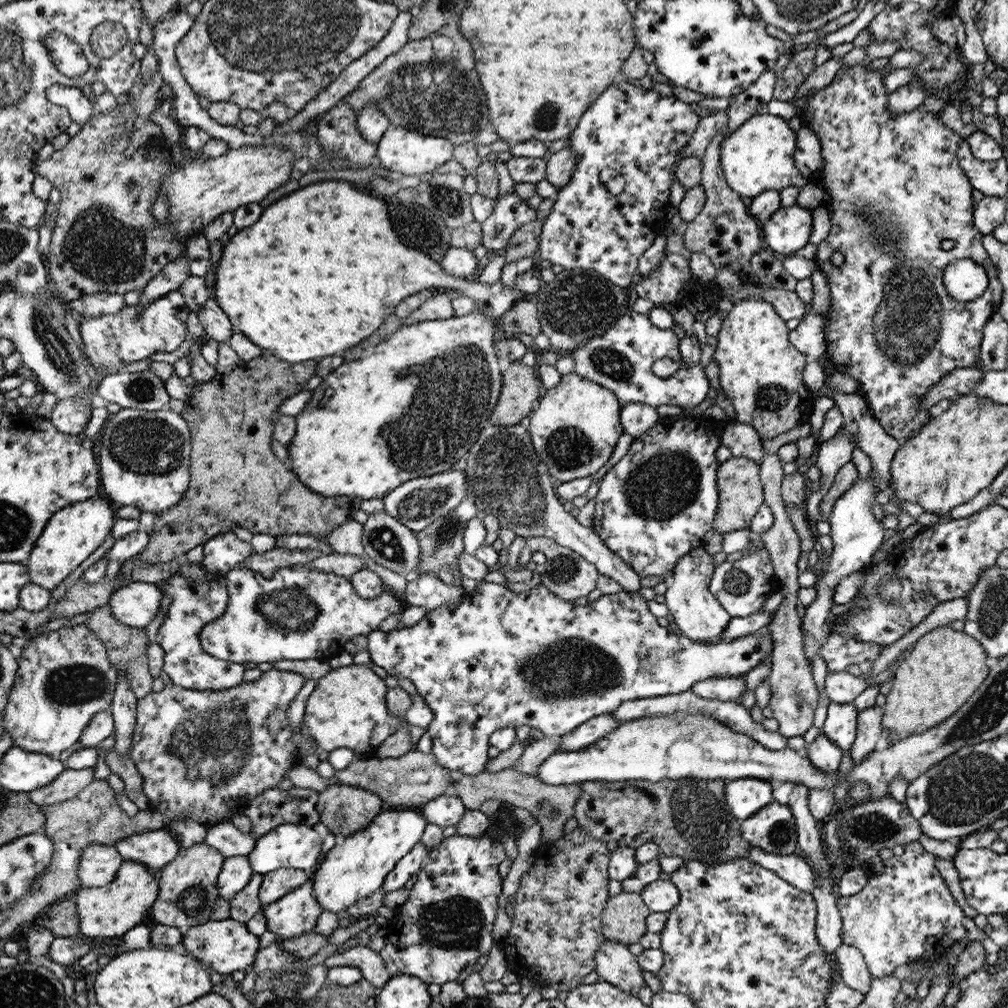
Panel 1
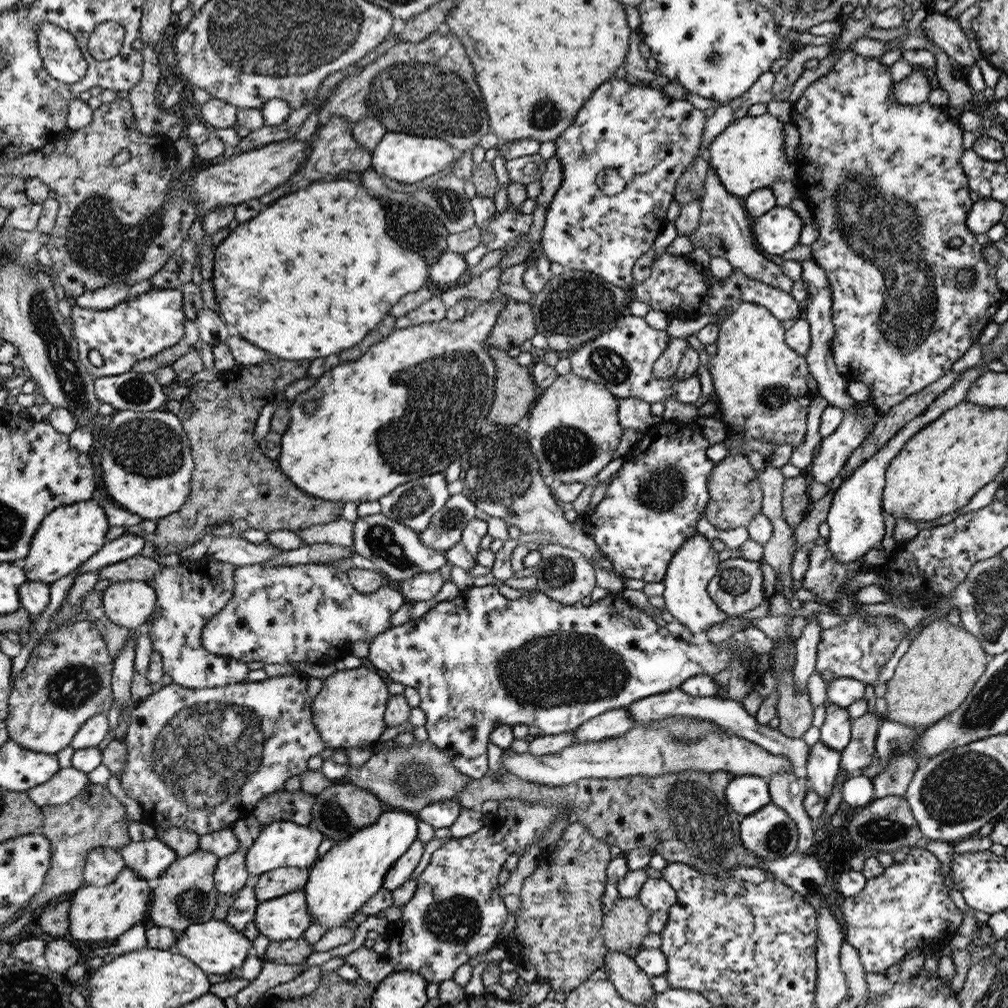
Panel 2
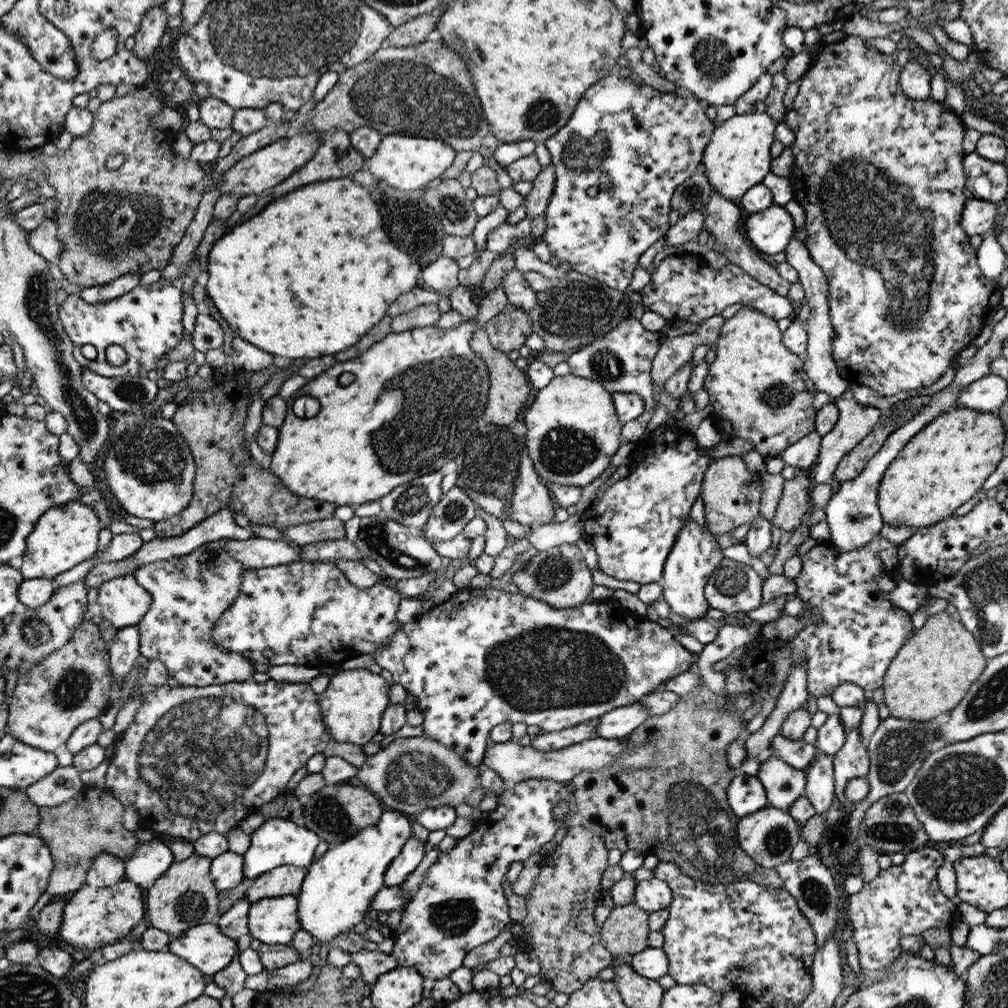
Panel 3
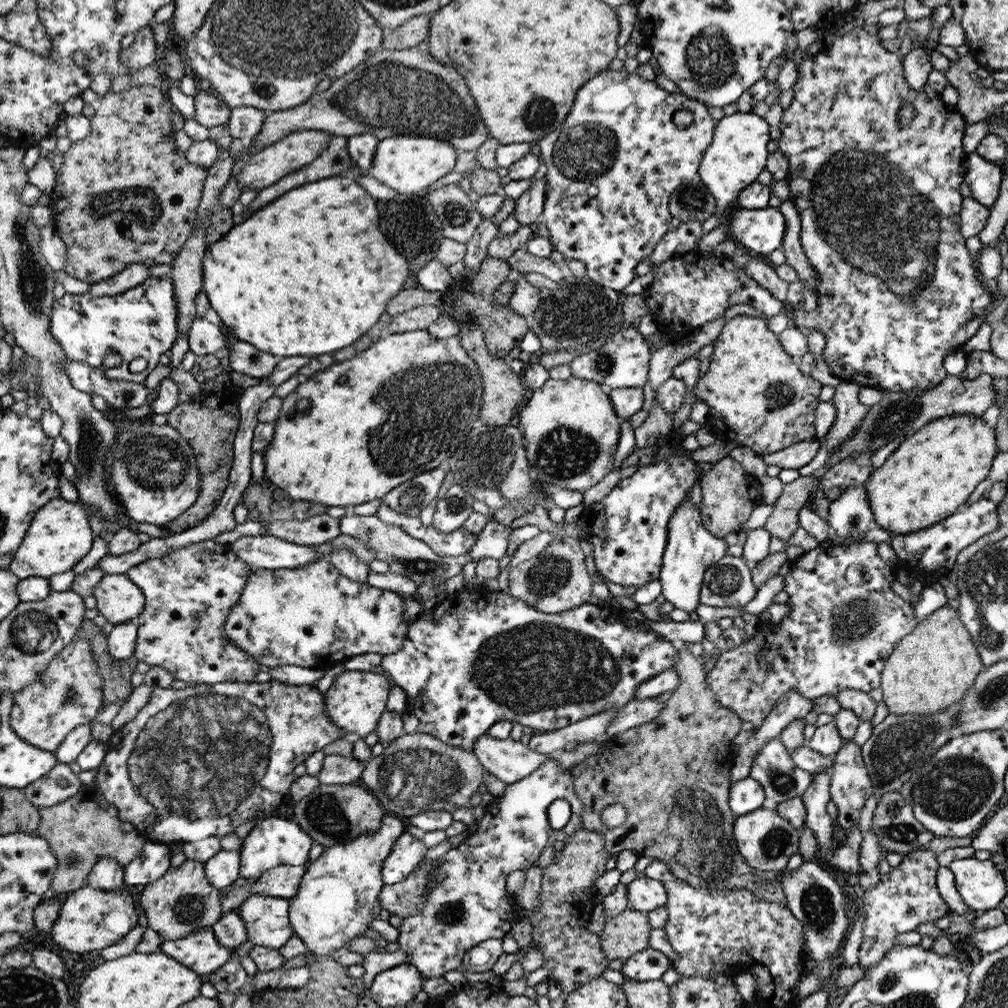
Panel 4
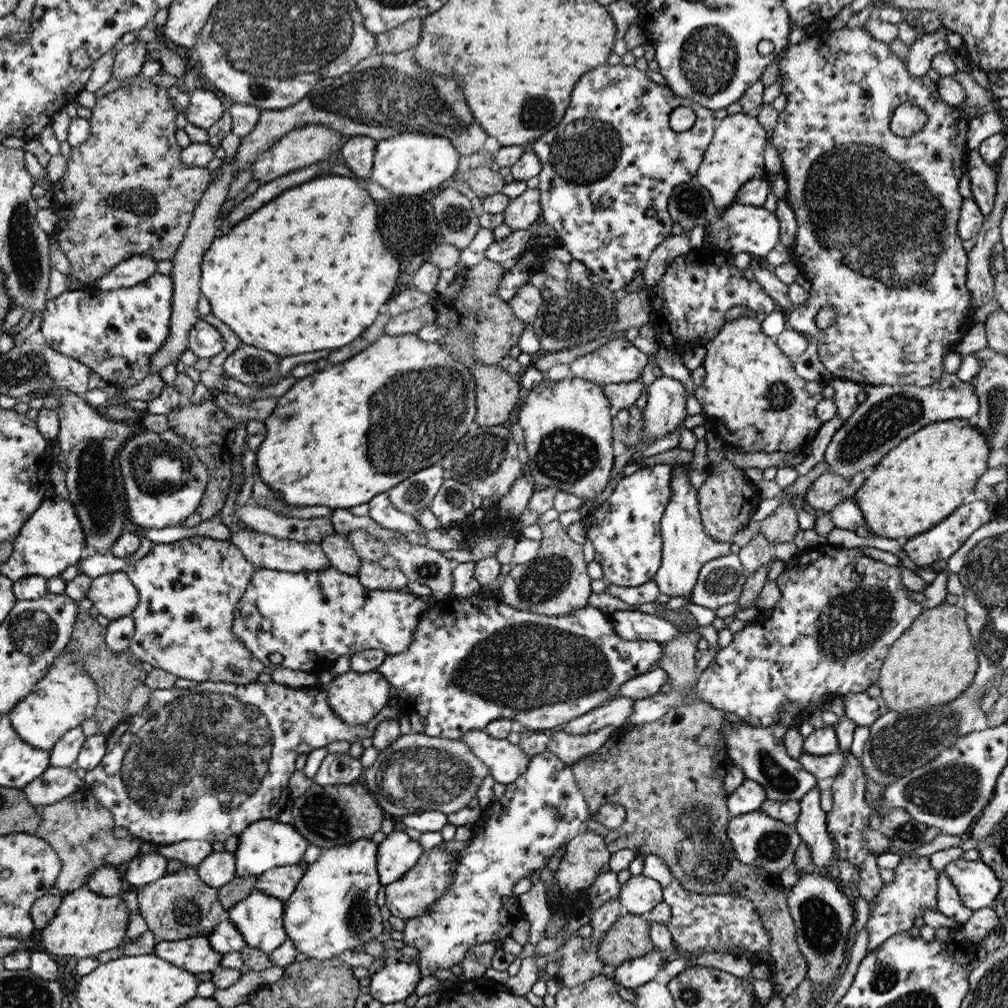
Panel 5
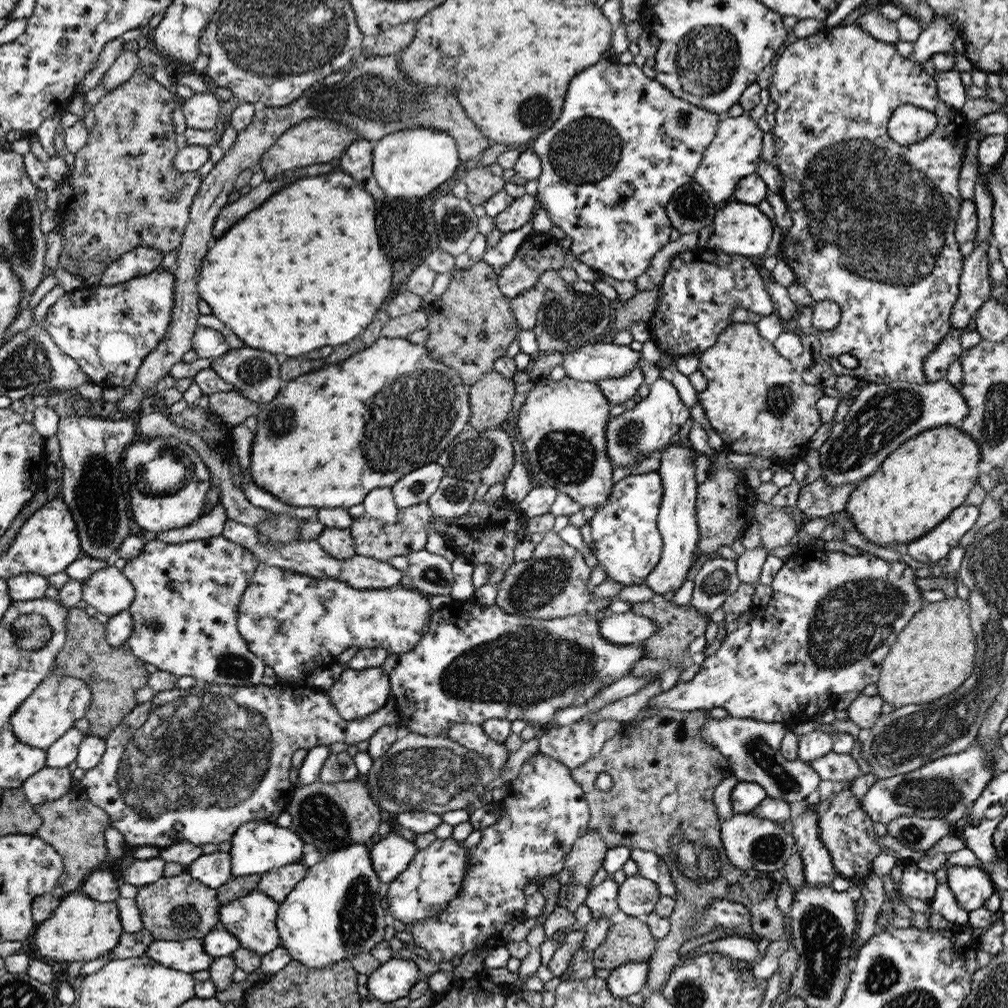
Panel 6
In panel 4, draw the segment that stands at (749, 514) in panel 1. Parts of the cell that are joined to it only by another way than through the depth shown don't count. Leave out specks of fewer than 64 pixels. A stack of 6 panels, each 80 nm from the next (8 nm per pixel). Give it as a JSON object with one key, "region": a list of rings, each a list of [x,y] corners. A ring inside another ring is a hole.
{"region":[[[730,456],[704,468],[700,476],[702,505],[699,508],[704,527],[717,538],[724,539],[731,533],[739,533],[754,507],[760,504],[760,480],[748,474],[740,462]]]}

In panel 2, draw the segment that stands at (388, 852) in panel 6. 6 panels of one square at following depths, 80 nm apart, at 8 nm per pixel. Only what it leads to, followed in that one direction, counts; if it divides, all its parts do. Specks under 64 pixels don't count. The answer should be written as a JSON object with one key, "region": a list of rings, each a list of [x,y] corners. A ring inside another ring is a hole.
{"region":[[[418,838],[408,847],[408,850],[400,856],[396,864],[388,870],[384,878],[383,888],[396,890],[410,879],[410,876],[419,865],[420,858],[424,854],[424,846]]]}

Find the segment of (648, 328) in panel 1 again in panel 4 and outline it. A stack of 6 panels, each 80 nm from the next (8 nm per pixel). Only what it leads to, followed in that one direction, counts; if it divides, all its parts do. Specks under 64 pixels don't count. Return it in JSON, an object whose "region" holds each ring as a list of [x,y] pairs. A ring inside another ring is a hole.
{"region":[[[621,326],[613,336],[597,350],[586,350],[577,356],[569,365],[572,375],[582,380],[591,380],[600,384],[610,394],[616,388],[640,388],[648,382],[650,347],[644,341],[645,335],[635,327]]]}

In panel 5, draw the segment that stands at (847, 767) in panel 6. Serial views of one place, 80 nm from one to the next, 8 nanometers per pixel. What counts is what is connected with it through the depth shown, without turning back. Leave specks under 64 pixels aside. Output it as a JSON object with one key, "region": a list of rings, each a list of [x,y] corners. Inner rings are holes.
{"region":[[[836,750],[832,754],[825,756],[802,752],[802,755],[798,758],[798,762],[800,762],[800,766],[804,770],[808,770],[817,780],[829,783],[842,773],[842,769],[846,765],[846,754],[840,750]]]}

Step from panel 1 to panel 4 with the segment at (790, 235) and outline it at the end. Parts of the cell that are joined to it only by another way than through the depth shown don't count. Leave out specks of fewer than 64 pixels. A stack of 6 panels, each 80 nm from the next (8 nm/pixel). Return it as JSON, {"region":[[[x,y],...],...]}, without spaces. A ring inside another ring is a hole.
{"region":[[[734,205],[730,211],[729,220],[726,222],[730,225],[730,230],[726,236],[731,238],[742,250],[753,254],[769,255],[783,245],[786,221],[778,208],[768,206],[761,209],[747,209]]]}

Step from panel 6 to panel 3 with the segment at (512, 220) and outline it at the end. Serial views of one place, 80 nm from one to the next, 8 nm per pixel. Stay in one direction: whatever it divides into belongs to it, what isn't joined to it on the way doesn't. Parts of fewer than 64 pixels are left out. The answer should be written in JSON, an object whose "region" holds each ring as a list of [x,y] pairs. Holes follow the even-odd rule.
{"region":[[[550,164],[545,169],[542,169],[531,183],[533,189],[524,196],[522,203],[527,219],[530,221],[532,221],[533,217],[545,213],[546,207],[552,198],[555,183],[554,167]]]}

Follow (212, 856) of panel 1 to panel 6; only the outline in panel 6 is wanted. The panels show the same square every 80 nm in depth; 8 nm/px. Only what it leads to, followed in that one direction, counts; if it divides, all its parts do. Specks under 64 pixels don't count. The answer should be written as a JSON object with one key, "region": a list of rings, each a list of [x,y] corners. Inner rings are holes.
{"region":[[[182,872],[172,878],[160,878],[144,887],[138,888],[135,896],[143,928],[153,936],[153,940],[203,939],[219,925],[218,890],[200,883],[190,873]]]}

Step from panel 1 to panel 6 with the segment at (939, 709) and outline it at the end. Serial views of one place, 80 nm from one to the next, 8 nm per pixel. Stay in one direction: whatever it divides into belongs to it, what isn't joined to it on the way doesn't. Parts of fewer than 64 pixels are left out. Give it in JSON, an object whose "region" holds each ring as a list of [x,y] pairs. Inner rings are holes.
{"region":[[[960,597],[945,598],[923,607],[912,617],[906,627],[899,632],[895,643],[883,658],[878,686],[878,695],[884,702],[894,705],[896,709],[915,704],[938,700],[950,696],[970,676],[975,665],[976,637],[970,622],[970,605],[968,600]]]}

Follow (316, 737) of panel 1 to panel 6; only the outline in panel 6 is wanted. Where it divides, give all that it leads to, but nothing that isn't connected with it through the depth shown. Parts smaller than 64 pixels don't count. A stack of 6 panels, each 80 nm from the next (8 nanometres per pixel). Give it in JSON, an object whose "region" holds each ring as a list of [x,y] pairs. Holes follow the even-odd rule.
{"region":[[[381,666],[364,670],[346,668],[329,688],[328,696],[344,719],[369,717],[392,697],[388,673]]]}

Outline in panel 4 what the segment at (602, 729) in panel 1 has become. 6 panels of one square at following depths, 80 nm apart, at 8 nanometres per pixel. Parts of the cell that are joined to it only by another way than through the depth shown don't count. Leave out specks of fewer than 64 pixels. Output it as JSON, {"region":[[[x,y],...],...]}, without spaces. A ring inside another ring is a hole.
{"region":[[[632,699],[620,707],[610,727],[606,729],[606,736],[612,738],[626,730],[636,729],[641,724],[651,722],[665,707],[660,699]]]}

